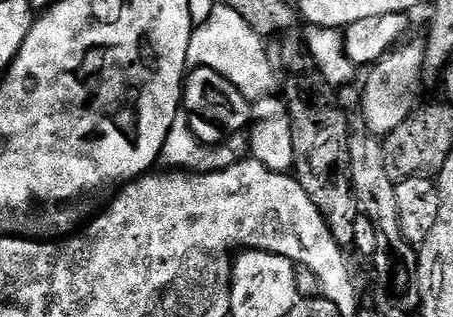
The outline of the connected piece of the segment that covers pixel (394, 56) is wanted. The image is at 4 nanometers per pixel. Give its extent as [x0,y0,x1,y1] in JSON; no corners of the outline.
[362,44,425,139]

